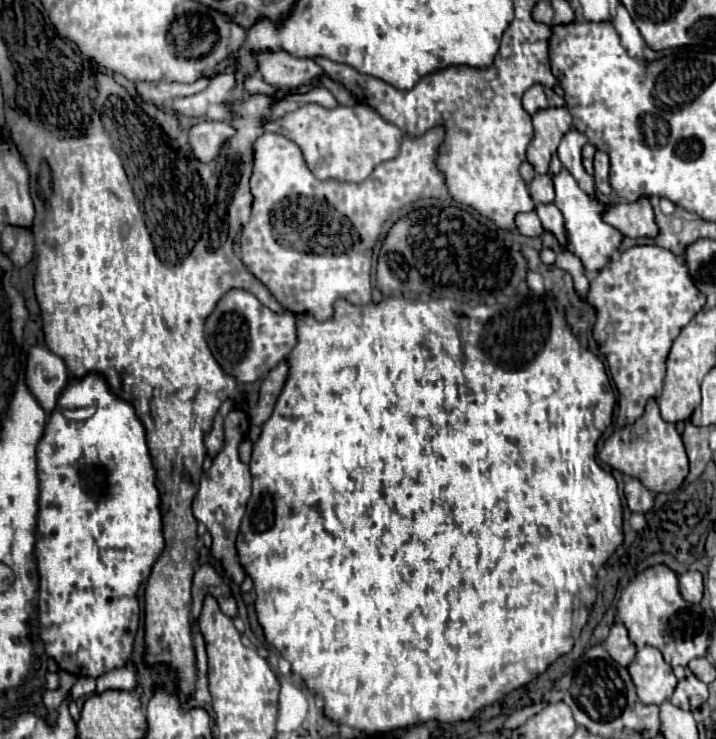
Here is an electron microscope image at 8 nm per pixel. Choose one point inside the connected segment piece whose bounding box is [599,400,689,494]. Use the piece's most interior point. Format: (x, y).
(651, 450)

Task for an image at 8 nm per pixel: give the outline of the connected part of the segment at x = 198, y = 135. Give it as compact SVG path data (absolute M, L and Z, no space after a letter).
M197 122L189 128L189 144L199 162L211 162L219 154L219 146L233 134L229 122Z

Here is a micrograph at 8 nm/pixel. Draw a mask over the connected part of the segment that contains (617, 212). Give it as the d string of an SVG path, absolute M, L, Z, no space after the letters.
M647 198L639 202L619 202L617 206L607 206L609 212L601 214L601 220L617 228L623 236L639 238L639 236L655 236L657 224L653 220L653 208Z

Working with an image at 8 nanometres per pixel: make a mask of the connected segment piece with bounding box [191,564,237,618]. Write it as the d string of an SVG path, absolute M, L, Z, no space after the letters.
M209 564L201 566L201 568L195 572L193 590L191 590L191 592L193 592L193 608L191 608L193 618L199 616L203 598L205 598L207 594L211 594L211 596L217 598L221 610L223 610L229 618L235 618L235 616L237 616L237 604L235 604L235 600L233 600L233 596L231 596L229 586L225 584L225 580L223 580Z

